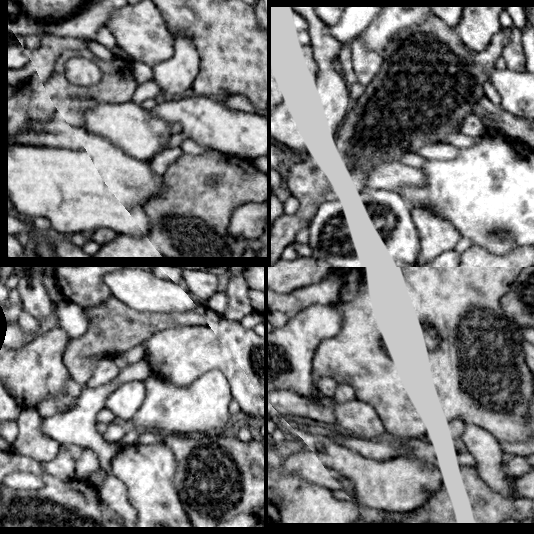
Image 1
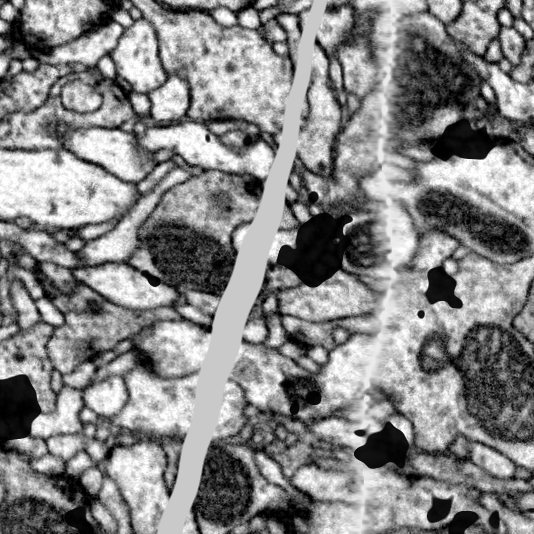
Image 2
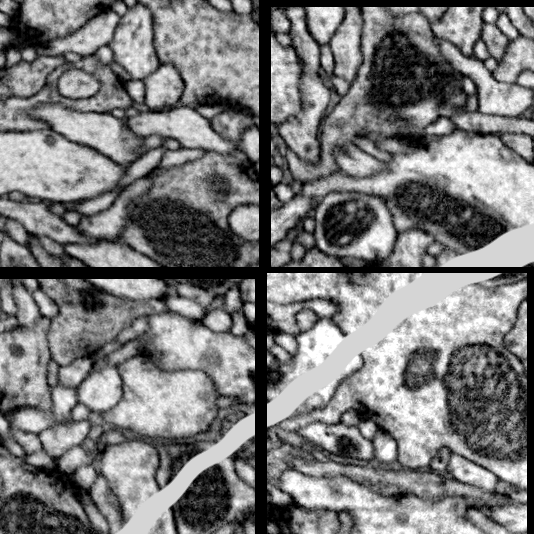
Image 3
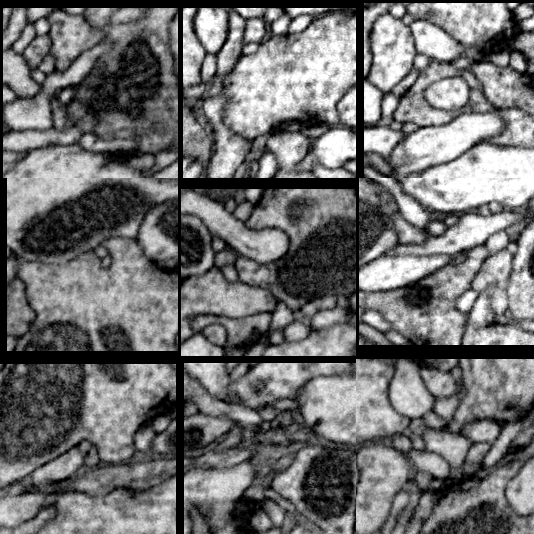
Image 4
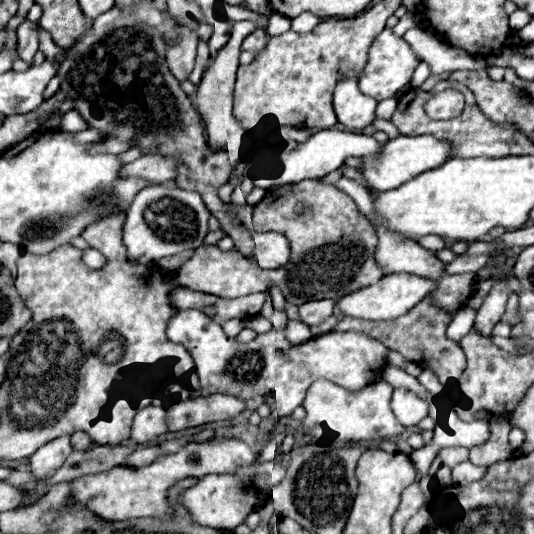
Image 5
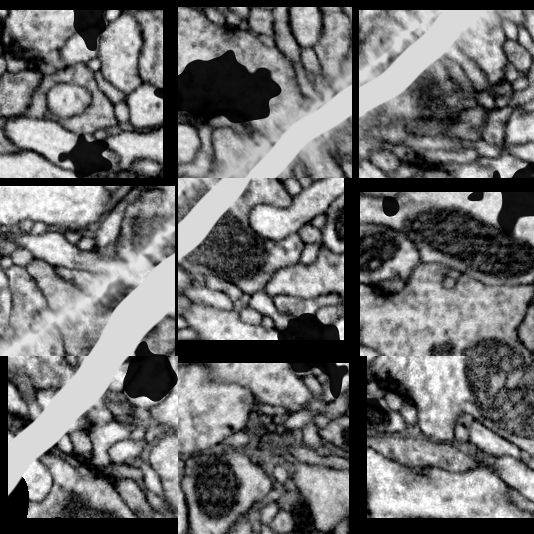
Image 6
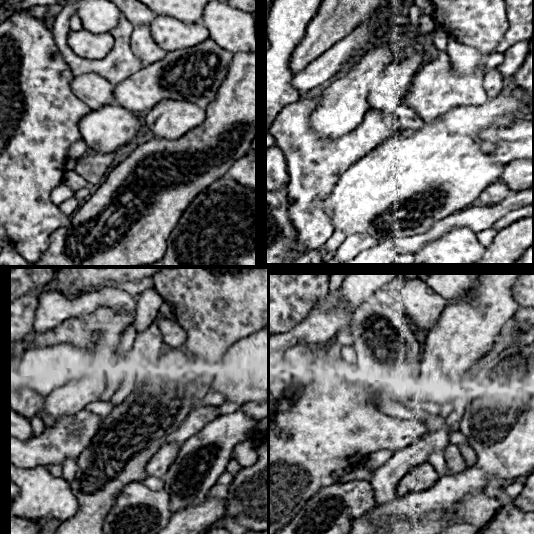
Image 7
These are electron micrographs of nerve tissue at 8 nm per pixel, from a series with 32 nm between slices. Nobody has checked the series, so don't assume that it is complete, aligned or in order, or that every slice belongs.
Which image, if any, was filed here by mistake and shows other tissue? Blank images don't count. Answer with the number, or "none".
7

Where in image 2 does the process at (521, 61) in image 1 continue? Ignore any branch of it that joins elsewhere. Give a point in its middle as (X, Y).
(513, 43)

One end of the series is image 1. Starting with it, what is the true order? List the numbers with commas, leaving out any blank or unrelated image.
1, 5, 2, 3, 4, 6

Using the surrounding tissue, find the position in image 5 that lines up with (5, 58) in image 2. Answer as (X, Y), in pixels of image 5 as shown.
(521, 65)

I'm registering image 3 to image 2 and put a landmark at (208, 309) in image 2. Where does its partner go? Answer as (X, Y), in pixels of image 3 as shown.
(200, 305)

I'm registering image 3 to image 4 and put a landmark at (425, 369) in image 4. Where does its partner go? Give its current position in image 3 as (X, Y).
(84, 363)

